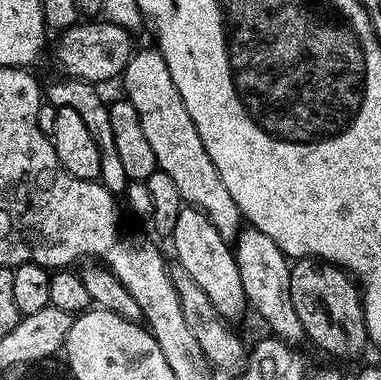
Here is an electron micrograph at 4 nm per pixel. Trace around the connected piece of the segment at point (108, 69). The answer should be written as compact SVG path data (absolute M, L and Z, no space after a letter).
M92 18L89 24L78 22L67 30L59 33L56 44L56 64L65 77L82 80L85 84L103 86L107 80L112 80L123 73L130 62L134 45L133 33L129 29L118 26L103 18Z

